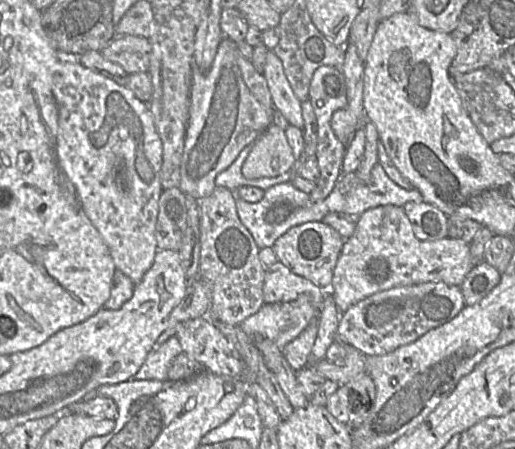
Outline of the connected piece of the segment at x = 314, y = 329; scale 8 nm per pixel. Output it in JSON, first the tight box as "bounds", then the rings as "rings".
{"bounds":[282,317,319,372],"rings":[[[316,317],[298,337],[289,342],[282,350],[294,372],[309,366],[310,354],[318,333],[318,327],[319,320]]]}

